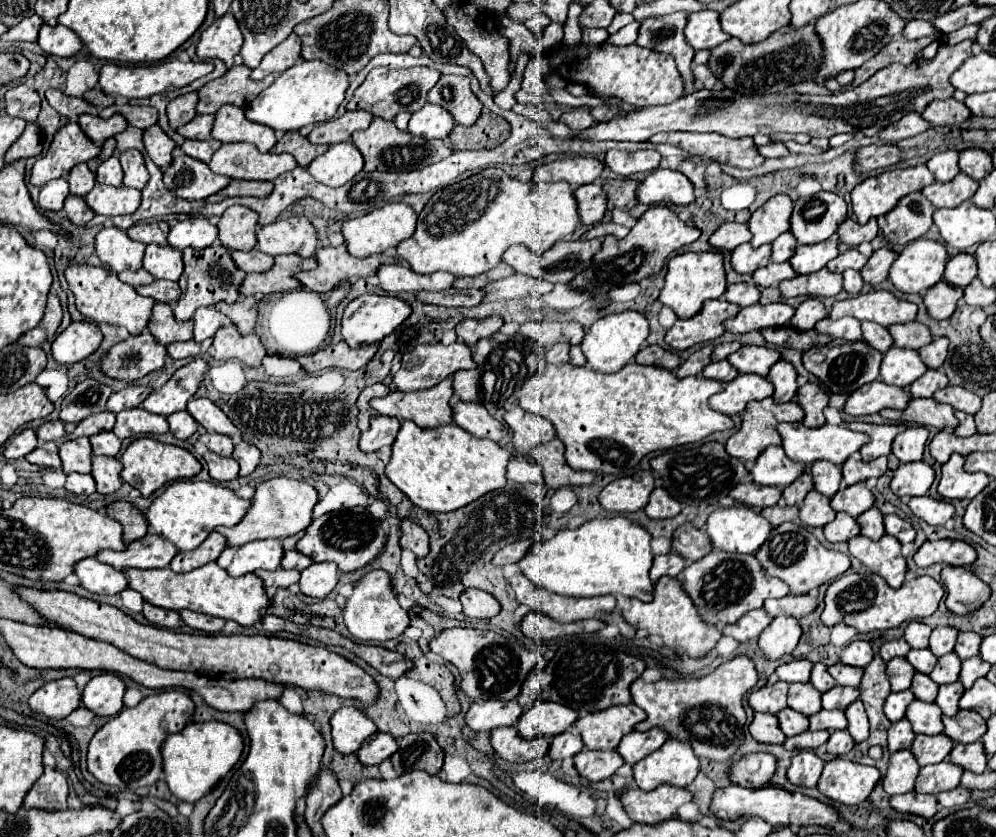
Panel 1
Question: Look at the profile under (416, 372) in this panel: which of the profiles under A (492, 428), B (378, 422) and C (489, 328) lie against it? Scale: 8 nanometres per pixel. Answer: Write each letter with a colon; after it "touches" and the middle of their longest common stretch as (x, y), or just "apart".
A: apart
B: apart
C: touches (465, 343)

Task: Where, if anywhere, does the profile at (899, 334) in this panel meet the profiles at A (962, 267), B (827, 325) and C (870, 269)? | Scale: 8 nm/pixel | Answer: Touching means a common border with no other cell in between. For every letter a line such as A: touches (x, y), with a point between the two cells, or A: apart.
A: apart
B: apart
C: apart

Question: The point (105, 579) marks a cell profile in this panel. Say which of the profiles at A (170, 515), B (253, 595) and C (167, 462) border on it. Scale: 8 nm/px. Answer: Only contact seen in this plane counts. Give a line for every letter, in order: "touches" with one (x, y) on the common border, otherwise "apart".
A: apart
B: touches (126, 578)
C: apart

